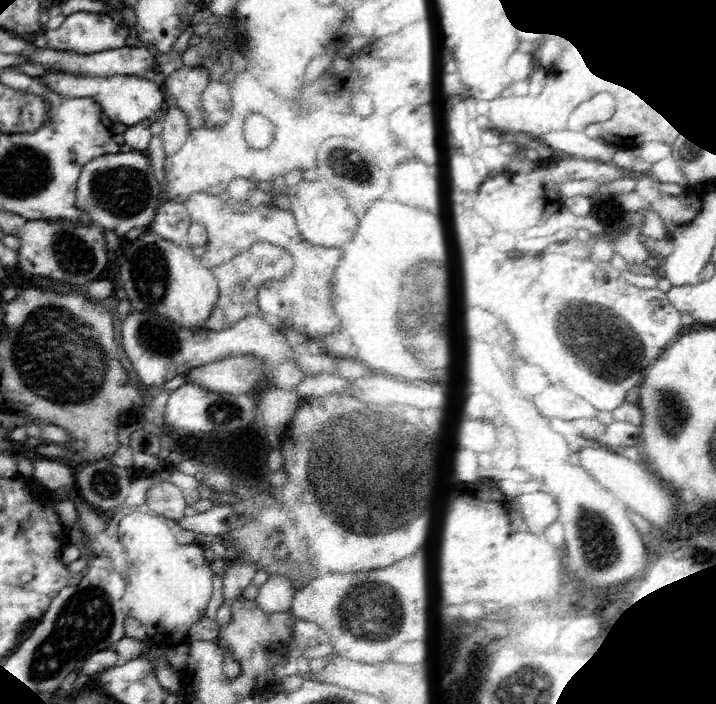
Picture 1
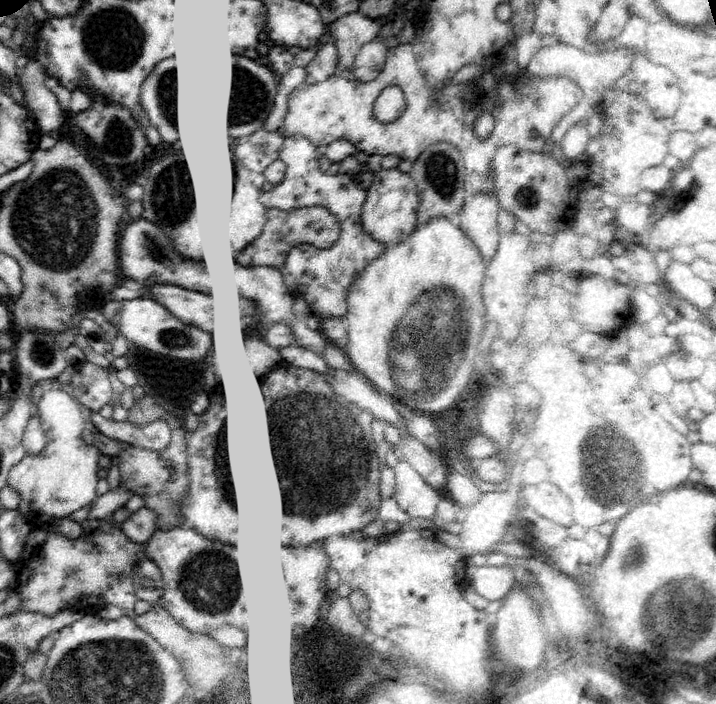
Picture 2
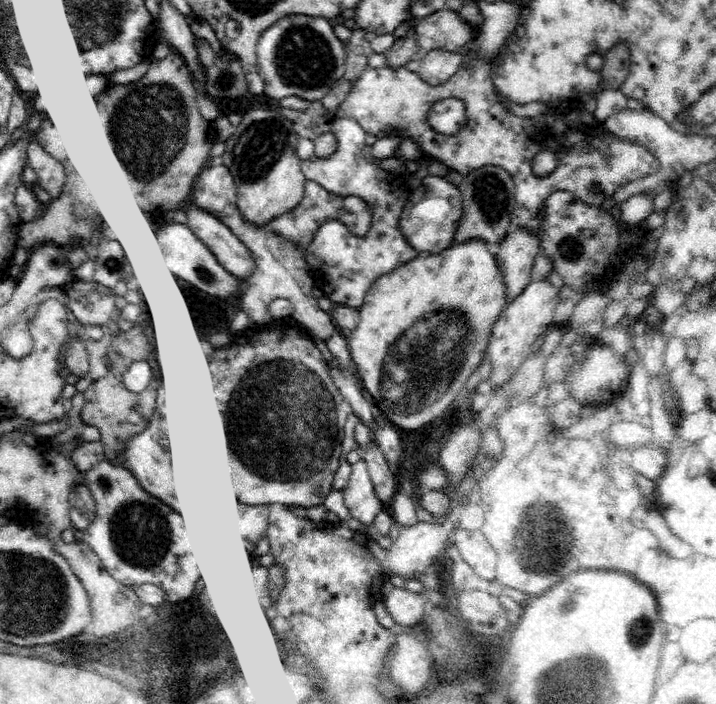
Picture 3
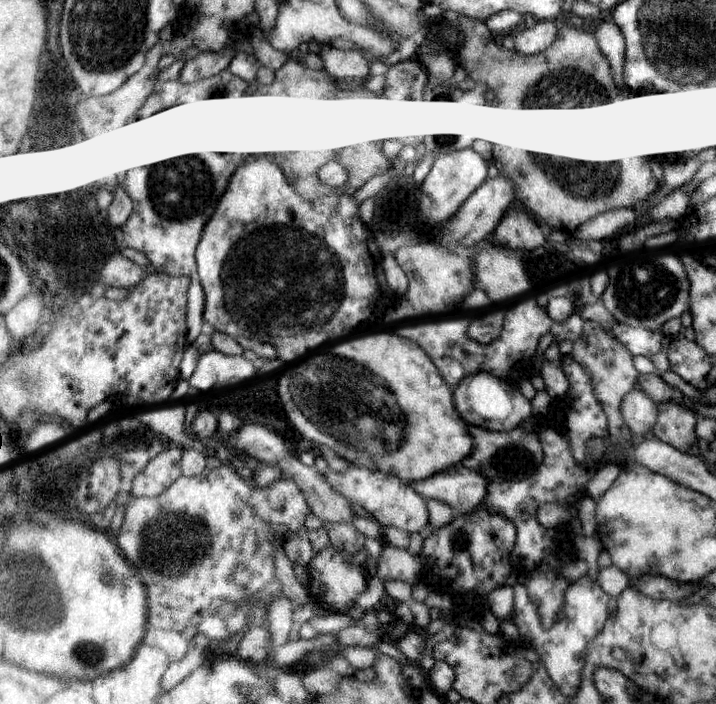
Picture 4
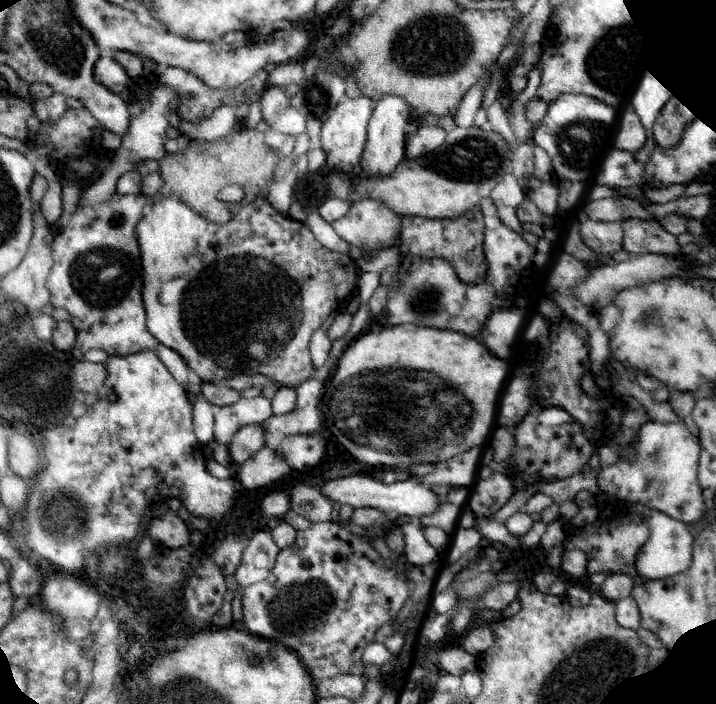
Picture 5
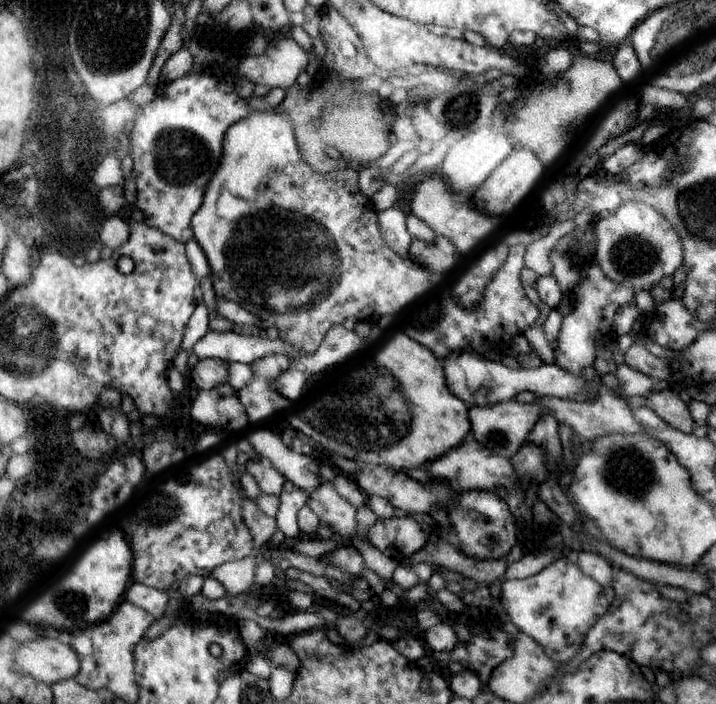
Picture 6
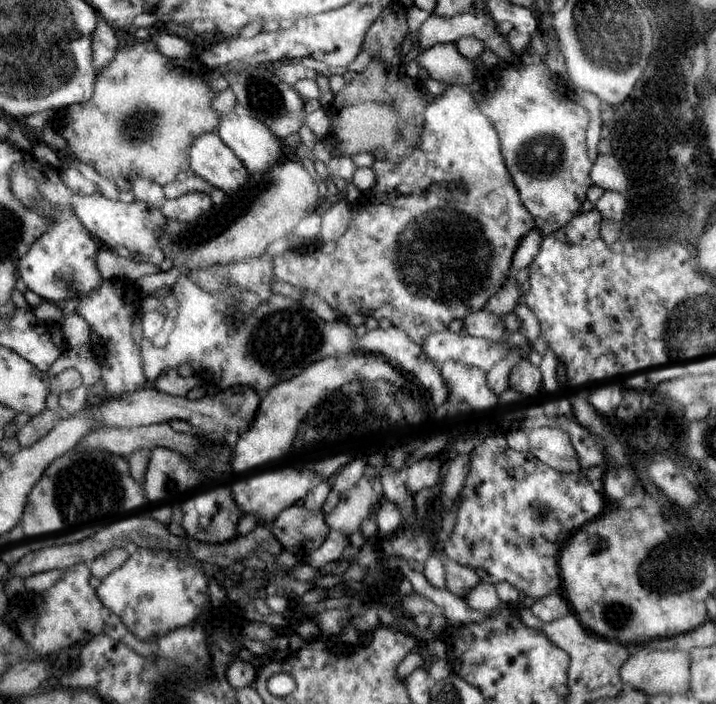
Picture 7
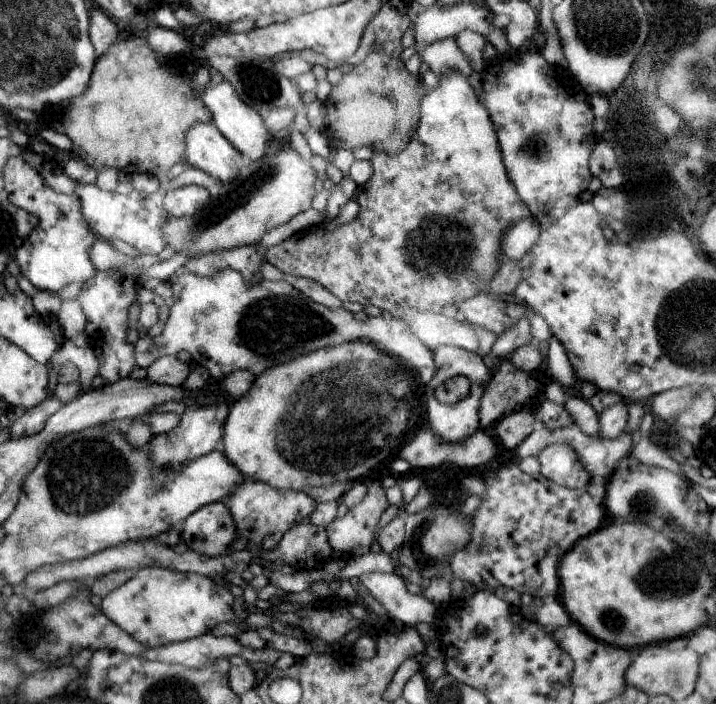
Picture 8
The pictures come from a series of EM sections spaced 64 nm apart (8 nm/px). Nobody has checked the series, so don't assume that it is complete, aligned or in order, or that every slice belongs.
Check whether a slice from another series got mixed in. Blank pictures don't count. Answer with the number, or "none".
none

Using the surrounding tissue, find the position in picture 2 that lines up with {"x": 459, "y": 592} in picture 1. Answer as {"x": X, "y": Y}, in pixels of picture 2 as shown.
{"x": 385, "y": 622}

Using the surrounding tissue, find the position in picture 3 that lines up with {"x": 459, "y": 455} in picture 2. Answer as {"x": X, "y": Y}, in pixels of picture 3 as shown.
{"x": 411, "y": 476}

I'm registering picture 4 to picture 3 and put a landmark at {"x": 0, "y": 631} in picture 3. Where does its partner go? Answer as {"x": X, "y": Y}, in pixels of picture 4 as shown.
{"x": 71, "y": 13}

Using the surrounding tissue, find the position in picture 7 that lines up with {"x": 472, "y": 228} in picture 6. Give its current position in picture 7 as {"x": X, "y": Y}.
{"x": 261, "y": 217}

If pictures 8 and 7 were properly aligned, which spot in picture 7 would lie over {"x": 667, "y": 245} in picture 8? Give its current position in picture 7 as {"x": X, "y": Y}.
{"x": 669, "y": 253}

